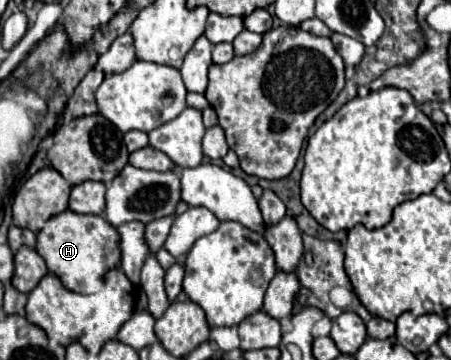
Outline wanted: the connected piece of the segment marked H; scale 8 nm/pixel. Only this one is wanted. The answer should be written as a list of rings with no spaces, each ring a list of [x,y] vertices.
[[[65,210],[45,222],[37,234],[35,248],[51,274],[55,274],[63,286],[71,292],[83,292],[89,284],[103,284],[107,272],[119,268],[119,232],[103,216],[83,216]]]

